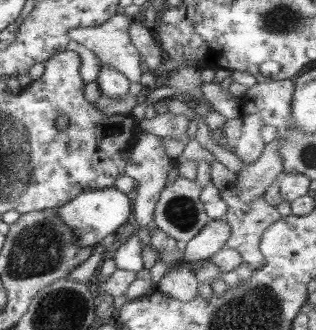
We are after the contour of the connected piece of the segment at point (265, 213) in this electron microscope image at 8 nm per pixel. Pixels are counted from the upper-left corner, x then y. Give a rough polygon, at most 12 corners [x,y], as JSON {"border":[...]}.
{"border":[[221,191],[231,231],[225,248],[262,267],[262,234],[282,216],[262,196]]}

